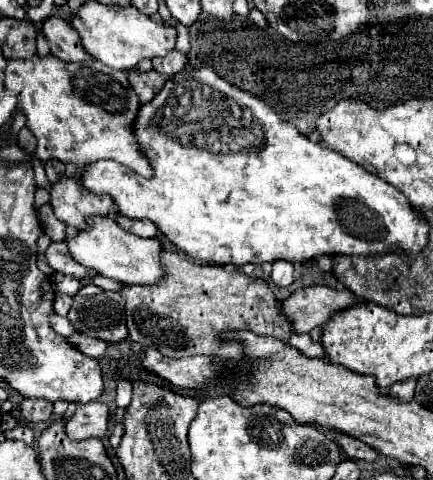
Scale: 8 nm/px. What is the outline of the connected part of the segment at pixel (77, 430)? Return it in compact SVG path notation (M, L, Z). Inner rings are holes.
M102 402L78 404L72 418L66 420L64 432L70 440L102 438L108 430L108 406Z

